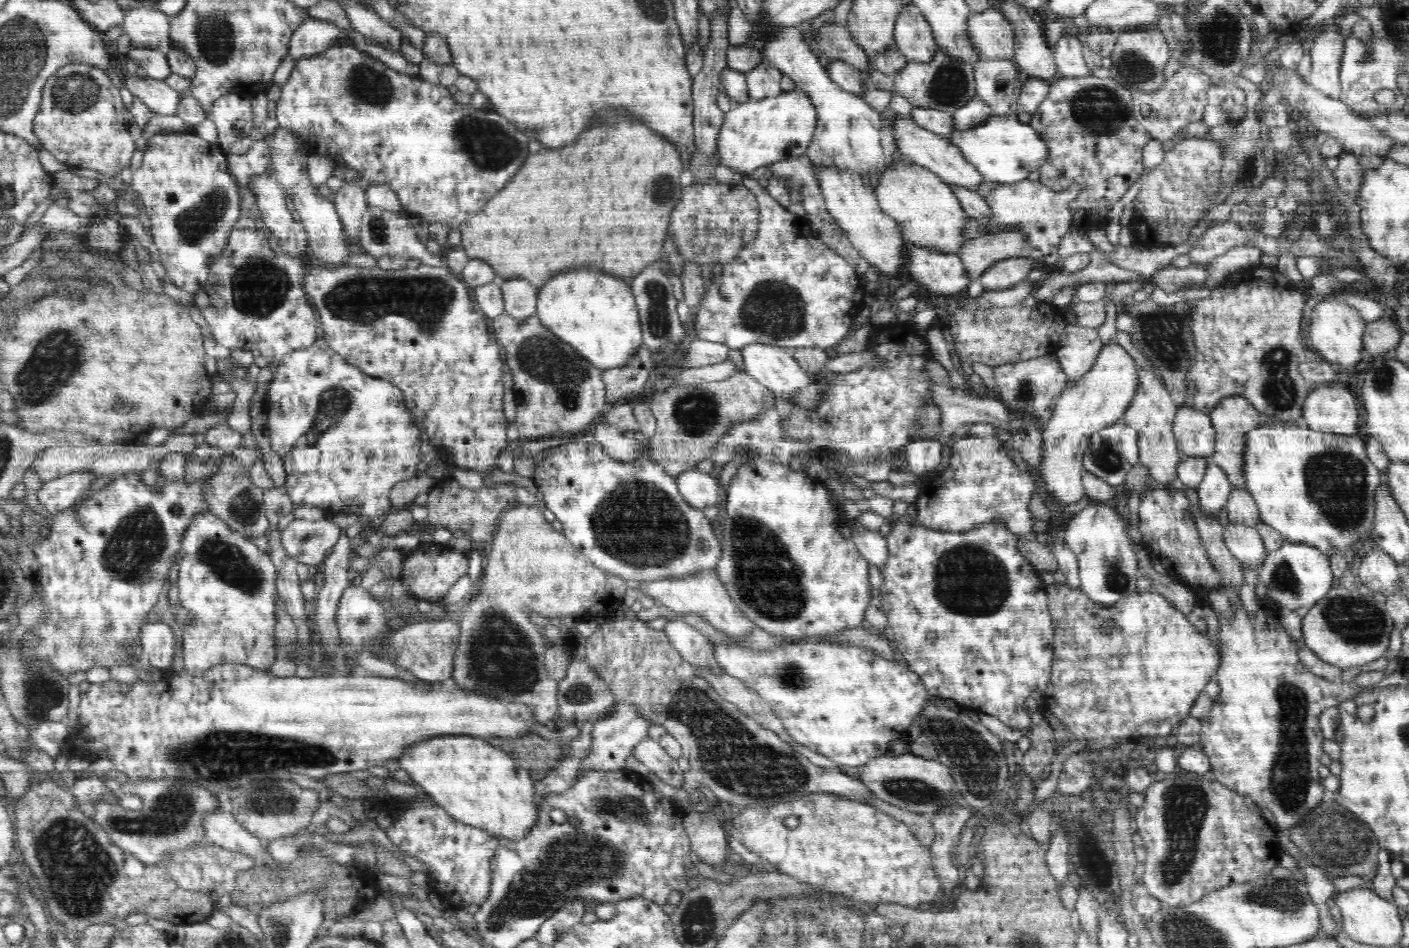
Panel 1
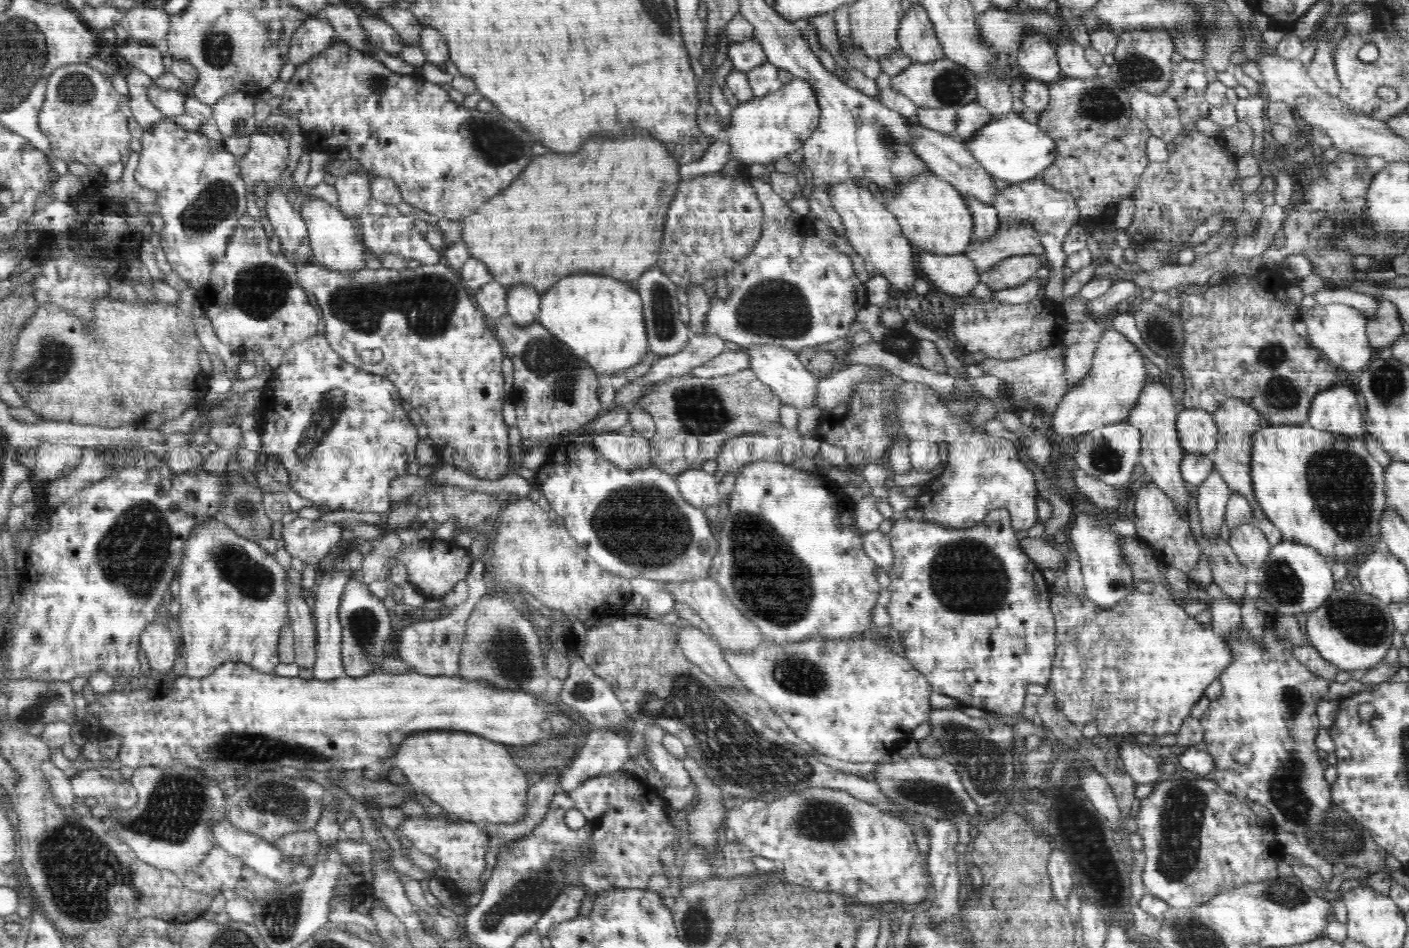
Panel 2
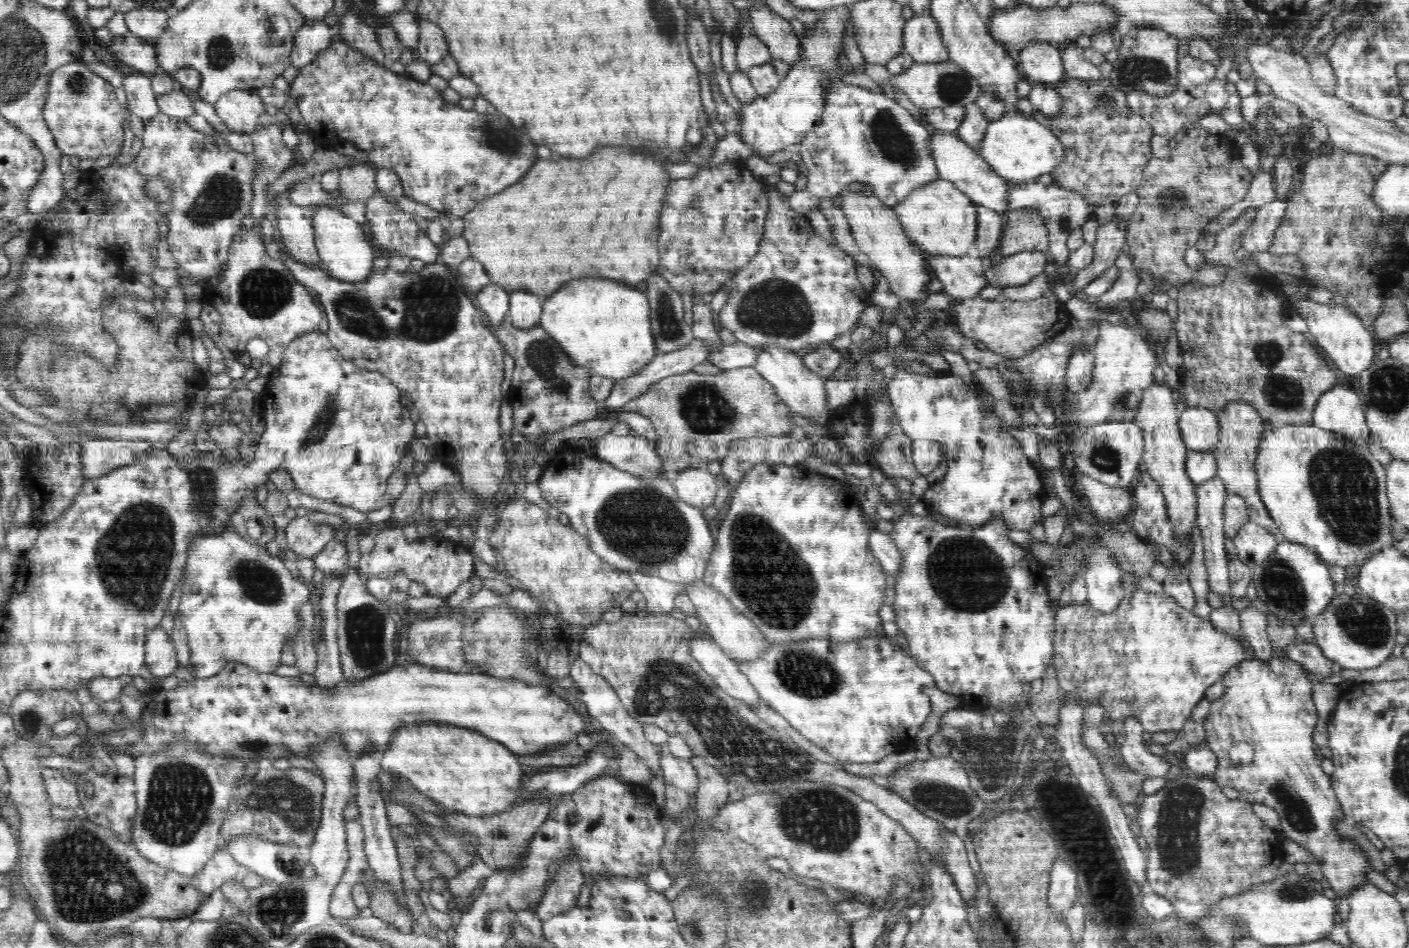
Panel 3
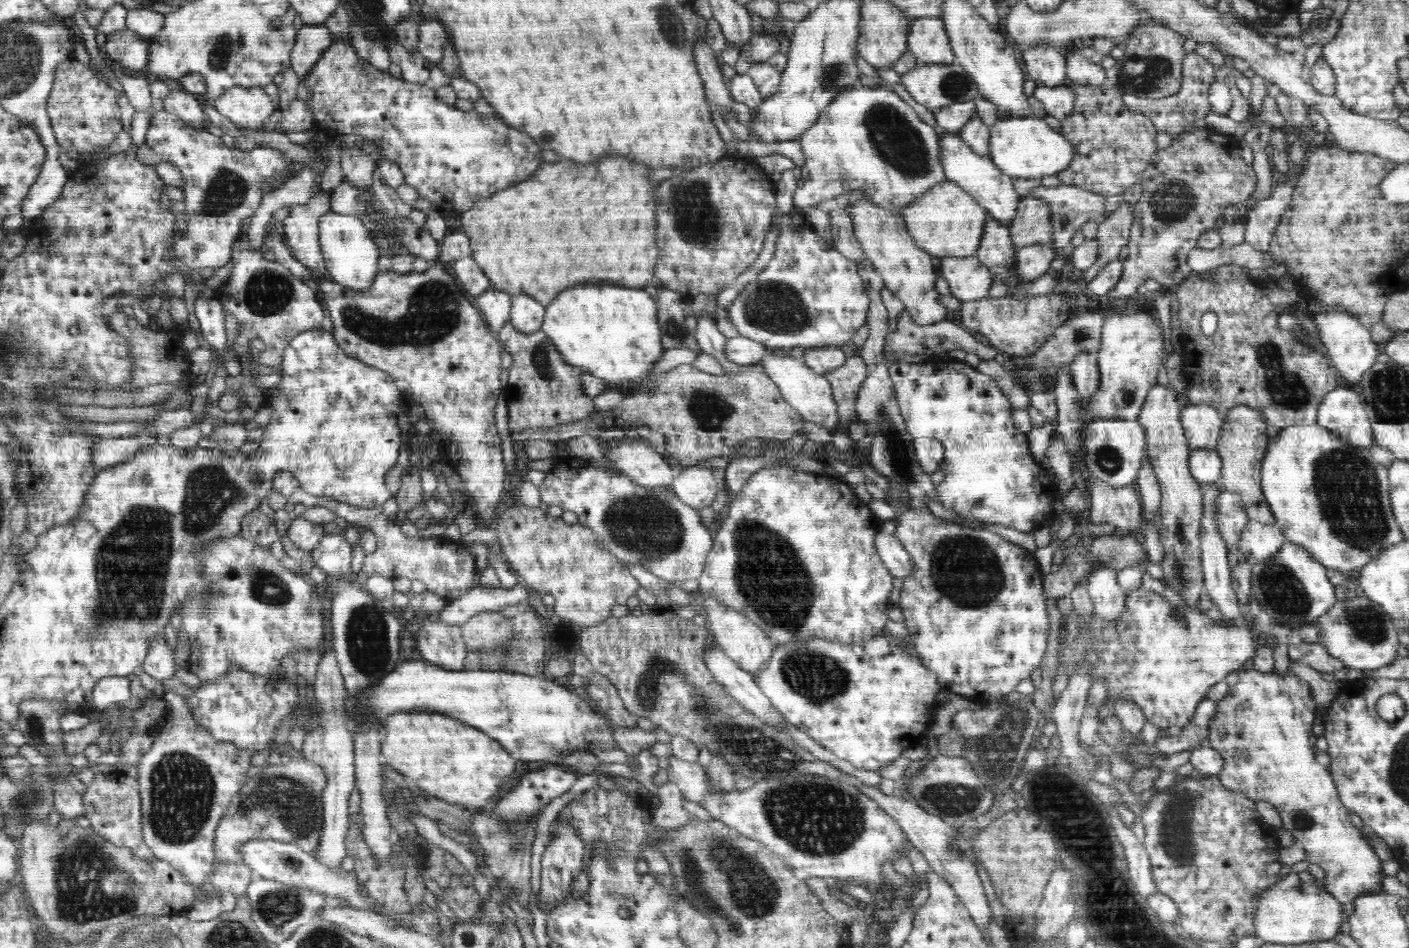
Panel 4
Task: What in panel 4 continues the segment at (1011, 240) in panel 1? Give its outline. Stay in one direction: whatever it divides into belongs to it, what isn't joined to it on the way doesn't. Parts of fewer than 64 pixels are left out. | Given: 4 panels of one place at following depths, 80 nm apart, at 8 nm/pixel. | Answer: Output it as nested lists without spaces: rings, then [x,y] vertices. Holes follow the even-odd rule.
[[[1020,201],[1014,220],[1007,227],[1015,250],[1034,244],[1051,244],[1052,213],[1044,201]]]

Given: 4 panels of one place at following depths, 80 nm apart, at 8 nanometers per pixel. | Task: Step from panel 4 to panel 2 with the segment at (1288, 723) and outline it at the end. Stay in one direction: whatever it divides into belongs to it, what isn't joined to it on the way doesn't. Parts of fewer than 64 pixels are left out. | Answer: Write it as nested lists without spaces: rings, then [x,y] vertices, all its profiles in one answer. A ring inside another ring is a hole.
[[[1267,616],[1265,623],[1266,635],[1262,646],[1250,637],[1244,627],[1238,630],[1238,634],[1225,637],[1226,645],[1232,651],[1232,664],[1228,664],[1220,673],[1222,695],[1211,702],[1210,710],[1207,710],[1199,721],[1203,728],[1203,740],[1208,754],[1214,759],[1215,768],[1210,776],[1214,776],[1222,789],[1266,806],[1277,827],[1282,827],[1302,840],[1304,838],[1308,840],[1314,835],[1319,835],[1321,822],[1327,810],[1334,805],[1331,799],[1331,785],[1327,783],[1319,749],[1316,747],[1319,726],[1316,706],[1321,701],[1340,702],[1344,698],[1365,692],[1370,687],[1358,680],[1339,684],[1319,678],[1306,669],[1306,666],[1297,662],[1293,656],[1294,645],[1275,634],[1275,616]],[[1242,748],[1252,750],[1252,758],[1246,764],[1236,760],[1238,758],[1236,751]]]

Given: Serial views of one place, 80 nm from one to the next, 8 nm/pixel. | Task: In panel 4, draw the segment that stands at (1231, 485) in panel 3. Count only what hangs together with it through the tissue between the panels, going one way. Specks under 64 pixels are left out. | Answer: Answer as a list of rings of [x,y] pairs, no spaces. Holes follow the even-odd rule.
[[[1246,405],[1233,406],[1226,414],[1218,444],[1214,449],[1222,461],[1220,486],[1238,493],[1247,510],[1249,520],[1272,525],[1275,524],[1275,518],[1261,487],[1261,460],[1268,446],[1266,426],[1267,423],[1258,411]]]

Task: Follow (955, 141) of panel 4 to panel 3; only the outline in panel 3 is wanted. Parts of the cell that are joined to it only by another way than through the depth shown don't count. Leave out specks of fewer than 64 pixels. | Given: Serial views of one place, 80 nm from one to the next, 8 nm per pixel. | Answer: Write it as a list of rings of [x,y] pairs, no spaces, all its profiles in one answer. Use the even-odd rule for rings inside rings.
[[[938,131],[931,138],[930,151],[932,151],[932,158],[936,160],[936,169],[940,179],[952,182],[958,190],[969,196],[976,206],[990,208],[1001,214],[1001,217],[1009,214],[1008,193],[1012,182],[1006,181],[990,169],[990,165],[978,155],[977,150],[972,149],[955,133]]]

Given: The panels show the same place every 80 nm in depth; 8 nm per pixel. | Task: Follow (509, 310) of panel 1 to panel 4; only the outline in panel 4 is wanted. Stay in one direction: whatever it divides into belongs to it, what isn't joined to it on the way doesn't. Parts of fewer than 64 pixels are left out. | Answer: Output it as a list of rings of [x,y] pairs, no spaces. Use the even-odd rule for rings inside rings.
[[[525,294],[511,297],[509,321],[518,331],[530,334],[540,330],[545,317],[545,306],[534,297]]]

